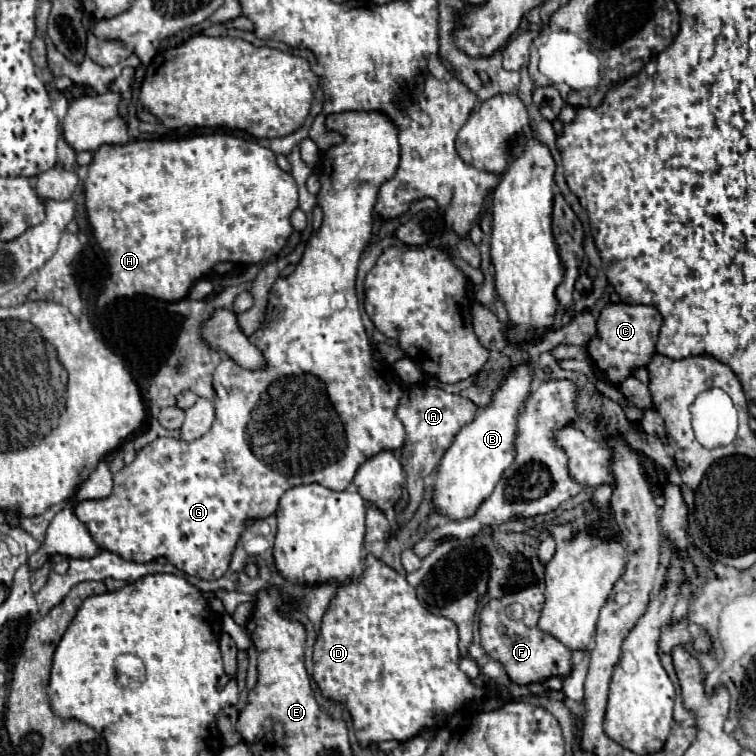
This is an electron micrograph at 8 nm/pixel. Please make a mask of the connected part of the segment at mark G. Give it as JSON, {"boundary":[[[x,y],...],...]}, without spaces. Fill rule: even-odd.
{"boundary":[[[346,111],[346,113],[338,113],[338,115],[328,115],[326,117],[326,127],[330,131],[336,131],[344,137],[342,143],[330,147],[324,155],[322,155],[322,171],[320,171],[320,193],[318,193],[318,205],[322,207],[324,213],[324,221],[322,227],[316,235],[310,237],[306,251],[298,263],[298,267],[294,269],[292,275],[284,277],[284,279],[276,279],[272,291],[270,291],[270,299],[268,299],[268,311],[266,311],[266,321],[264,327],[260,327],[254,335],[250,335],[252,345],[256,345],[264,357],[268,367],[264,371],[249,371],[240,368],[232,359],[224,360],[217,367],[214,373],[214,386],[222,385],[226,395],[224,397],[216,397],[214,405],[216,405],[216,421],[212,425],[212,429],[196,439],[196,441],[182,441],[182,439],[172,439],[172,437],[160,437],[156,441],[152,441],[150,445],[146,445],[144,449],[140,449],[134,457],[134,461],[130,465],[126,465],[122,471],[118,471],[114,475],[114,491],[110,493],[110,497],[100,500],[80,501],[80,505],[76,505],[76,517],[86,525],[86,529],[92,533],[92,539],[96,541],[96,545],[100,545],[100,549],[106,549],[110,553],[116,553],[118,557],[124,557],[126,561],[140,561],[140,563],[148,563],[154,561],[158,557],[166,557],[172,565],[176,565],[180,571],[184,571],[186,575],[194,575],[200,579],[220,579],[232,559],[232,553],[236,549],[236,541],[240,539],[240,535],[244,533],[246,519],[264,519],[268,515],[272,515],[278,509],[278,501],[284,495],[284,491],[298,487],[298,485],[310,485],[310,483],[320,483],[328,489],[334,491],[344,491],[358,467],[370,459],[372,455],[384,451],[384,449],[398,449],[404,443],[404,425],[400,423],[400,419],[396,417],[396,407],[402,399],[402,389],[400,385],[396,385],[394,375],[390,375],[390,367],[386,367],[382,361],[378,361],[374,357],[374,345],[368,339],[364,325],[362,325],[362,317],[358,311],[358,301],[356,301],[356,293],[354,293],[354,281],[356,281],[356,271],[358,271],[358,261],[360,255],[364,251],[364,247],[368,245],[368,239],[372,235],[372,221],[374,221],[374,207],[376,207],[376,199],[378,199],[378,191],[380,187],[394,177],[398,163],[400,163],[400,143],[398,143],[398,129],[396,123],[380,113],[380,111]]]}

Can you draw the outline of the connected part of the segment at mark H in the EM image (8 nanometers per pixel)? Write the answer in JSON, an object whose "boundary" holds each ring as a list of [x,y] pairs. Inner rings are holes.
{"boundary":[[[228,133],[102,145],[88,167],[84,195],[92,233],[108,253],[108,277],[102,293],[110,299],[144,293],[164,301],[180,301],[194,281],[212,273],[218,263],[254,265],[268,261],[292,235],[290,215],[298,209],[296,181],[278,167],[276,155],[254,141]]]}

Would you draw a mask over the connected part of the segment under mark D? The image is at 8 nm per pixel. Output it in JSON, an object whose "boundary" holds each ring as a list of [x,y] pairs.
{"boundary":[[[372,553],[366,555],[364,559],[364,573],[356,579],[352,579],[350,583],[342,583],[338,585],[336,589],[336,595],[334,599],[330,601],[330,607],[322,619],[322,627],[320,627],[320,635],[318,635],[318,641],[314,645],[314,679],[322,691],[322,695],[326,697],[332,697],[340,703],[344,703],[348,707],[348,711],[352,713],[352,719],[354,719],[354,727],[356,727],[356,735],[358,735],[358,741],[362,747],[368,747],[370,743],[380,743],[380,741],[390,741],[390,739],[396,739],[396,741],[408,741],[412,739],[416,733],[424,731],[424,729],[440,729],[448,724],[450,718],[466,701],[474,699],[474,697],[486,697],[486,689],[478,689],[474,687],[474,683],[458,669],[458,635],[456,635],[456,625],[452,621],[448,621],[446,617],[440,617],[440,615],[432,615],[428,609],[422,607],[422,603],[418,601],[416,597],[416,591],[414,587],[408,585],[408,581],[396,573],[394,569],[390,569],[386,563],[382,563],[380,559],[376,559]]]}

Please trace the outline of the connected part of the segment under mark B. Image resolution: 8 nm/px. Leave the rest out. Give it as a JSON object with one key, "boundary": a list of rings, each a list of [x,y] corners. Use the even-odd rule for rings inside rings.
{"boundary":[[[520,363],[506,375],[492,401],[480,411],[472,423],[464,425],[456,435],[450,449],[444,453],[438,479],[434,483],[434,505],[440,513],[450,515],[454,521],[472,517],[480,503],[492,493],[502,473],[516,459],[516,437],[518,437],[518,415],[532,395],[532,369],[528,363]]]}

